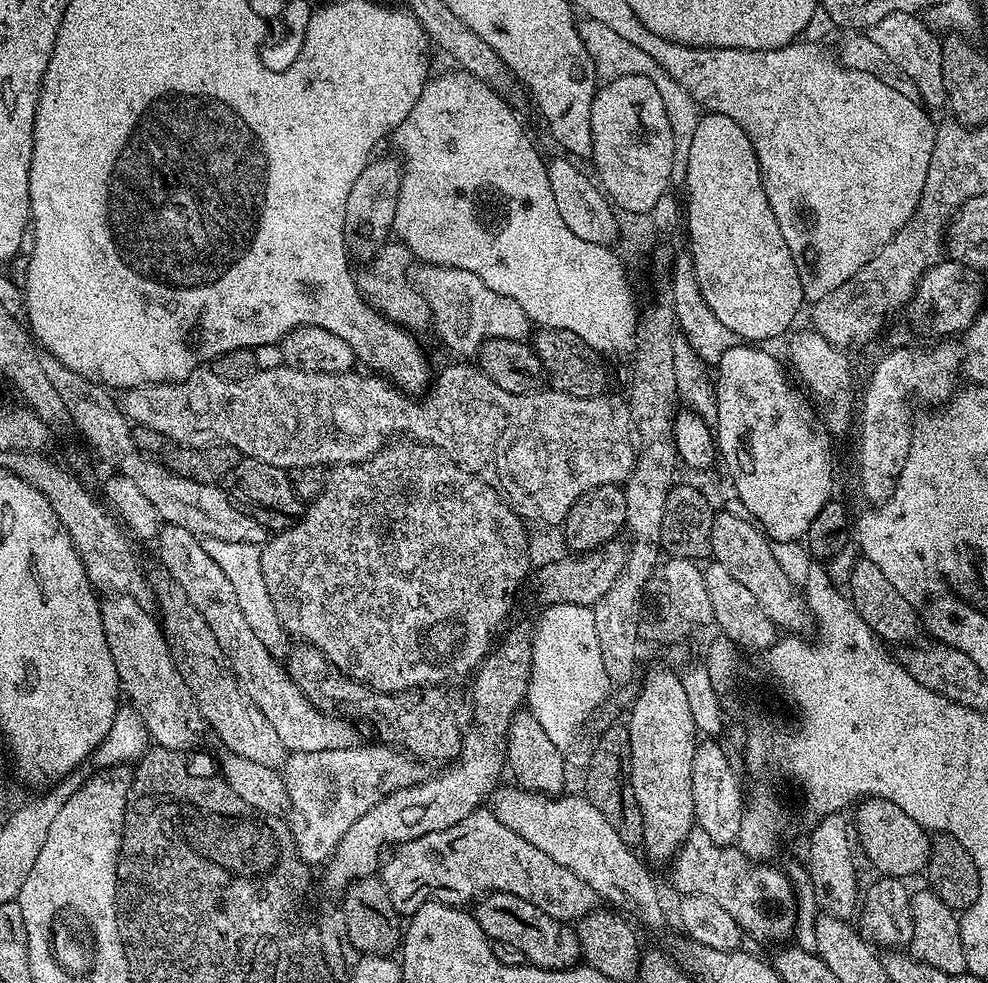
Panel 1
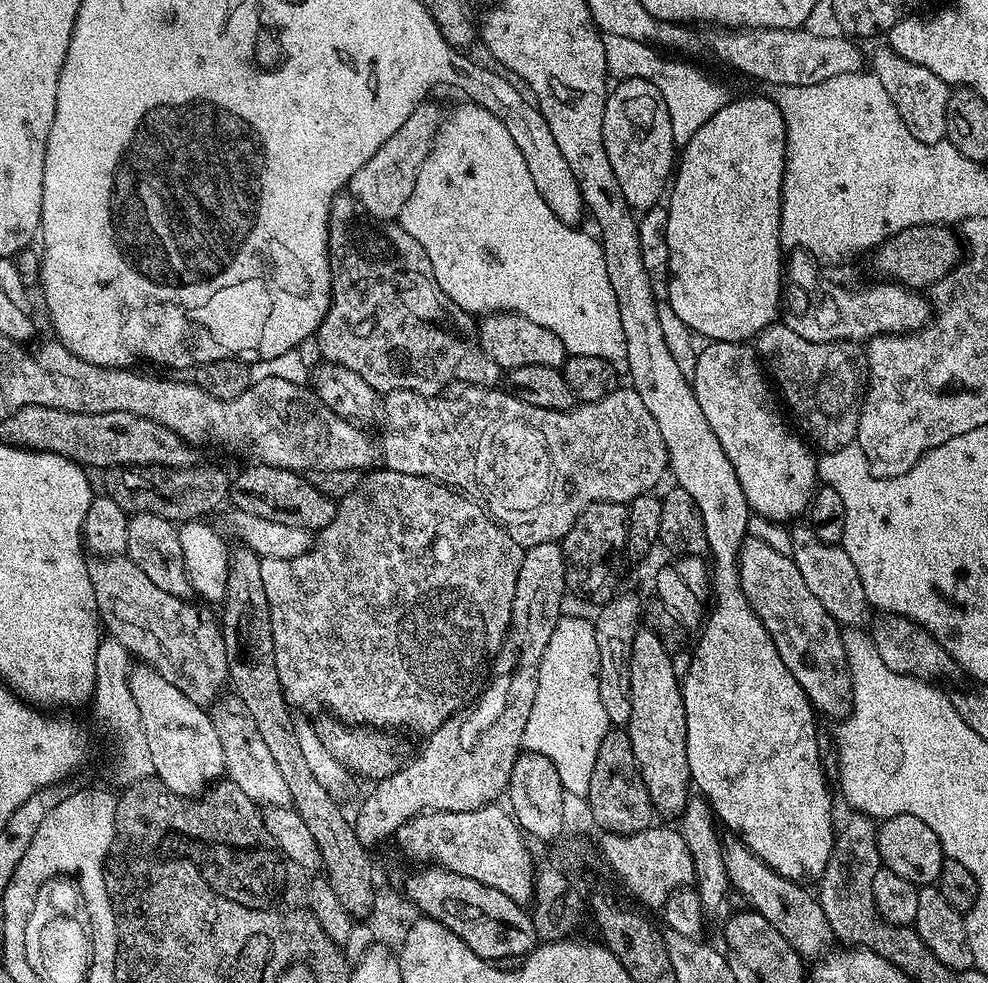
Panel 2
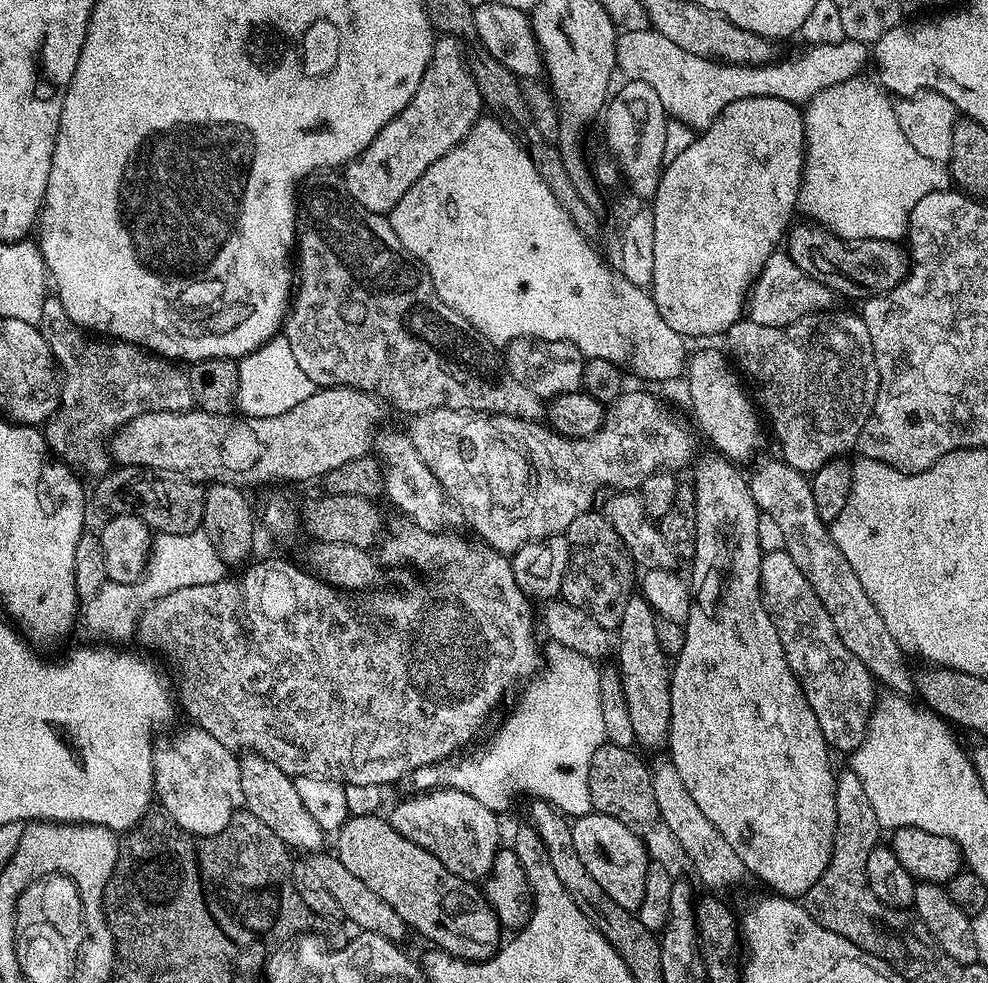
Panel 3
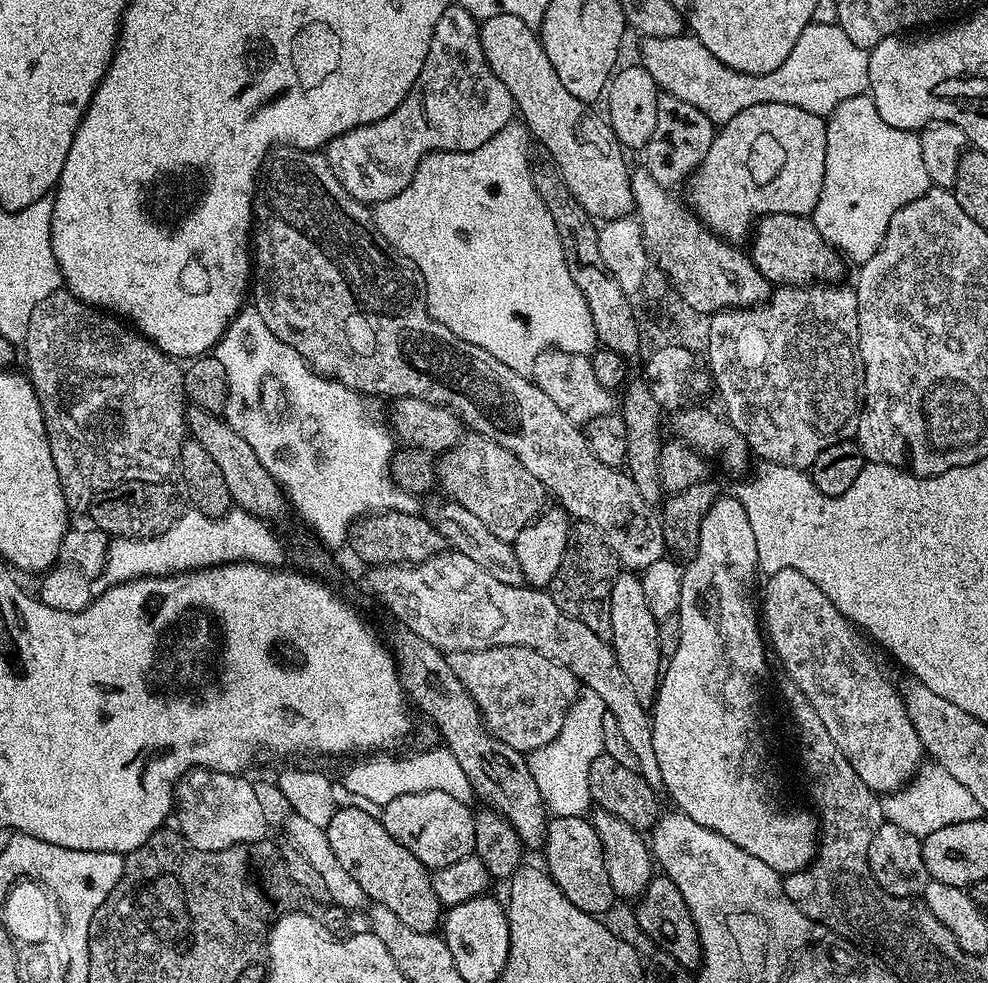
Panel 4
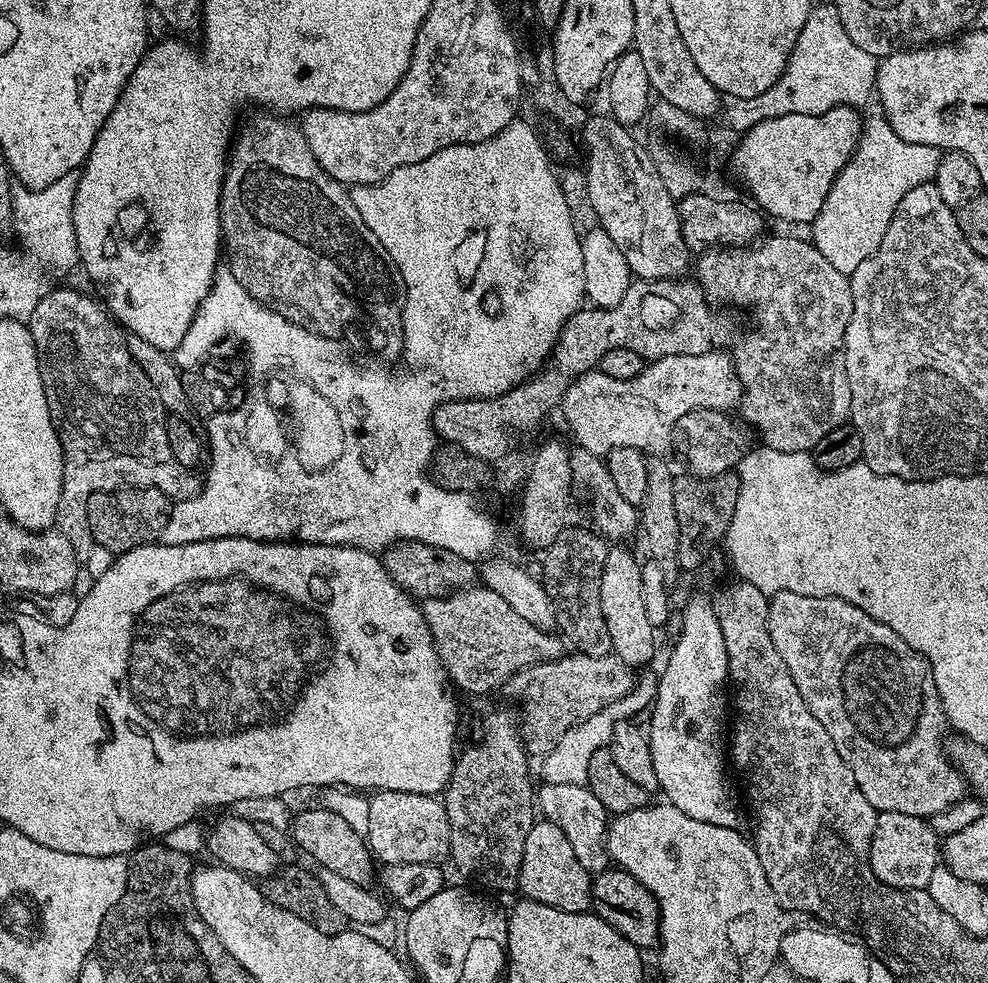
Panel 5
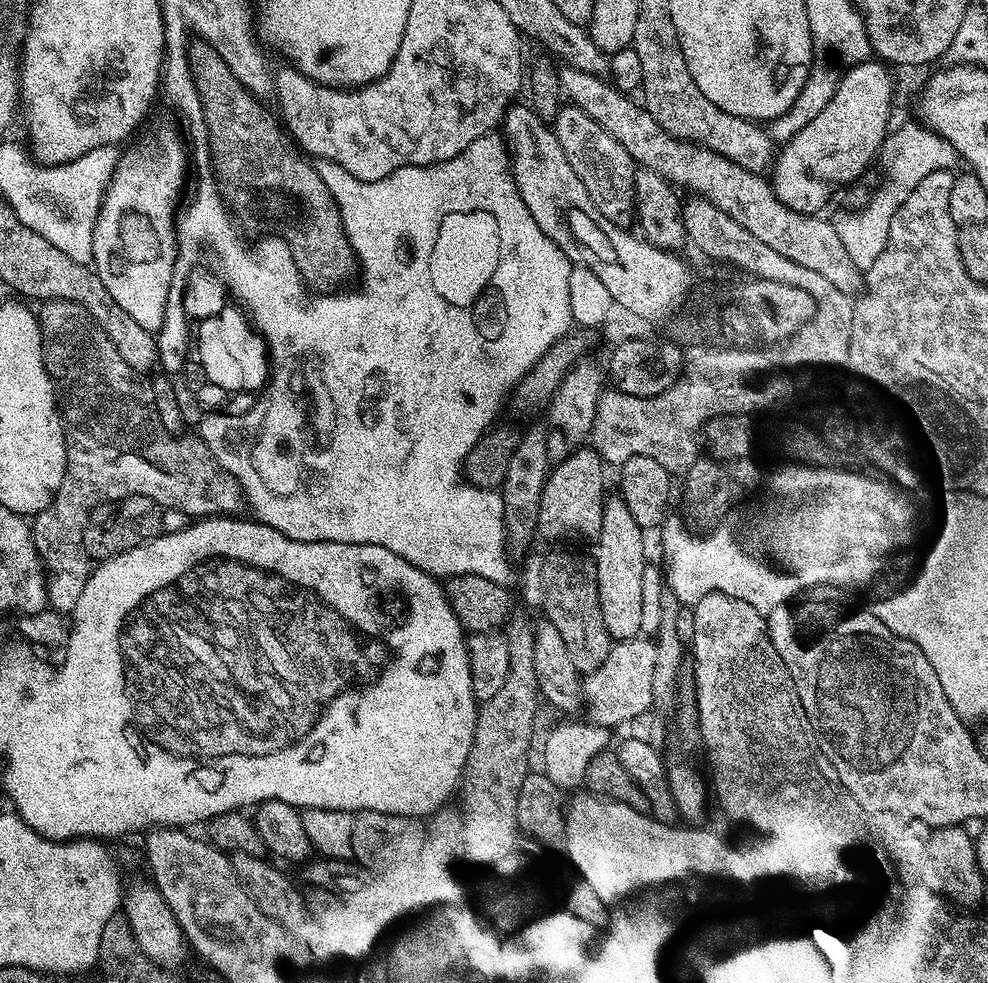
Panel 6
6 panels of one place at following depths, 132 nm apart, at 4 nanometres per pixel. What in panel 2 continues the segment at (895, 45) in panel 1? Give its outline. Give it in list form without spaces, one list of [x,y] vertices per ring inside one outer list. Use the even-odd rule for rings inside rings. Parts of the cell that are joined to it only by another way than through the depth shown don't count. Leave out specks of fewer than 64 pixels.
[[[881,46],[870,56],[870,71],[873,76],[882,82],[886,94],[890,94],[890,102],[898,110],[902,122],[918,138],[918,142],[933,144],[945,139],[948,135],[948,123],[946,122],[946,106],[948,105],[948,94],[950,86],[938,78],[931,70],[926,70],[926,66],[918,66],[906,58],[902,58],[893,48]]]

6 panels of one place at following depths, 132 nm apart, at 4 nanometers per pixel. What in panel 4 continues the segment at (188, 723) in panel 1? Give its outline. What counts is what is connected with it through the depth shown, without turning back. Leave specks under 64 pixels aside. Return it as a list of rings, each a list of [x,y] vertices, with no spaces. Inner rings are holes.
[[[191,768],[174,785],[174,820],[185,842],[198,850],[217,852],[236,844],[258,844],[270,825],[262,816],[256,785],[235,772]],[[180,823],[180,824],[179,824]]]

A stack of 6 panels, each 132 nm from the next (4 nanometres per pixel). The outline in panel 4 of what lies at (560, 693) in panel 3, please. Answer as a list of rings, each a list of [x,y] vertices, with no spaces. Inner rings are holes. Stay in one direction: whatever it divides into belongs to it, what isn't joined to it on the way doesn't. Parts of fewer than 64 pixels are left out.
[[[584,690],[576,697],[570,706],[566,718],[562,722],[562,730],[558,736],[545,748],[534,750],[528,756],[528,769],[534,774],[534,782],[538,785],[538,794],[542,794],[544,806],[552,816],[584,816],[593,807],[590,794],[590,766],[594,758],[598,758],[604,751],[602,746],[602,718],[604,717],[604,703],[598,694]],[[447,746],[439,747],[432,748],[429,752],[416,752],[413,756],[357,759],[360,761],[350,765],[344,772],[343,791],[347,795],[357,796],[381,806],[394,802],[394,798],[402,798],[402,794],[422,794],[430,790],[442,790],[442,794],[450,794],[450,798],[471,801],[474,793],[466,778],[466,770],[462,770],[458,758],[454,758]]]

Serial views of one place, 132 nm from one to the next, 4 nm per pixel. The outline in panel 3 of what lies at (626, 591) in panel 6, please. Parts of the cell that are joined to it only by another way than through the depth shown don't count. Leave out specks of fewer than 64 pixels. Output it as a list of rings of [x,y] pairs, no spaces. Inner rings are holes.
[[[633,594],[623,601],[618,613],[620,618],[620,664],[618,671],[626,707],[630,710],[630,722],[634,725],[636,744],[644,748],[663,749],[670,734],[670,686],[672,674],[669,657],[658,646],[656,611],[643,596]]]

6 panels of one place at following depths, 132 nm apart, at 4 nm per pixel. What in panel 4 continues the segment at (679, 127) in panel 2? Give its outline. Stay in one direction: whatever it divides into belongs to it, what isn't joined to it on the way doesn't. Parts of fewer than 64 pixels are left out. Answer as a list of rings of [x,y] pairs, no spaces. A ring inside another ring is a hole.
[[[810,23],[802,34],[798,34],[798,42],[794,42],[794,50],[770,74],[755,76],[754,74],[742,74],[714,58],[702,42],[698,42],[691,34],[683,34],[678,37],[656,38],[645,36],[640,40],[640,57],[638,63],[645,68],[654,78],[656,87],[661,93],[668,93],[674,98],[680,98],[690,103],[695,109],[706,114],[716,126],[730,122],[734,114],[742,114],[742,110],[750,110],[750,106],[758,106],[766,102],[782,102],[786,106],[798,106],[798,110],[810,110],[810,114],[818,114],[827,118],[837,106],[846,102],[846,98],[862,96],[868,92],[868,54],[869,49],[854,46],[850,38],[846,38],[846,30],[842,30],[837,23],[830,25],[818,25]]]

